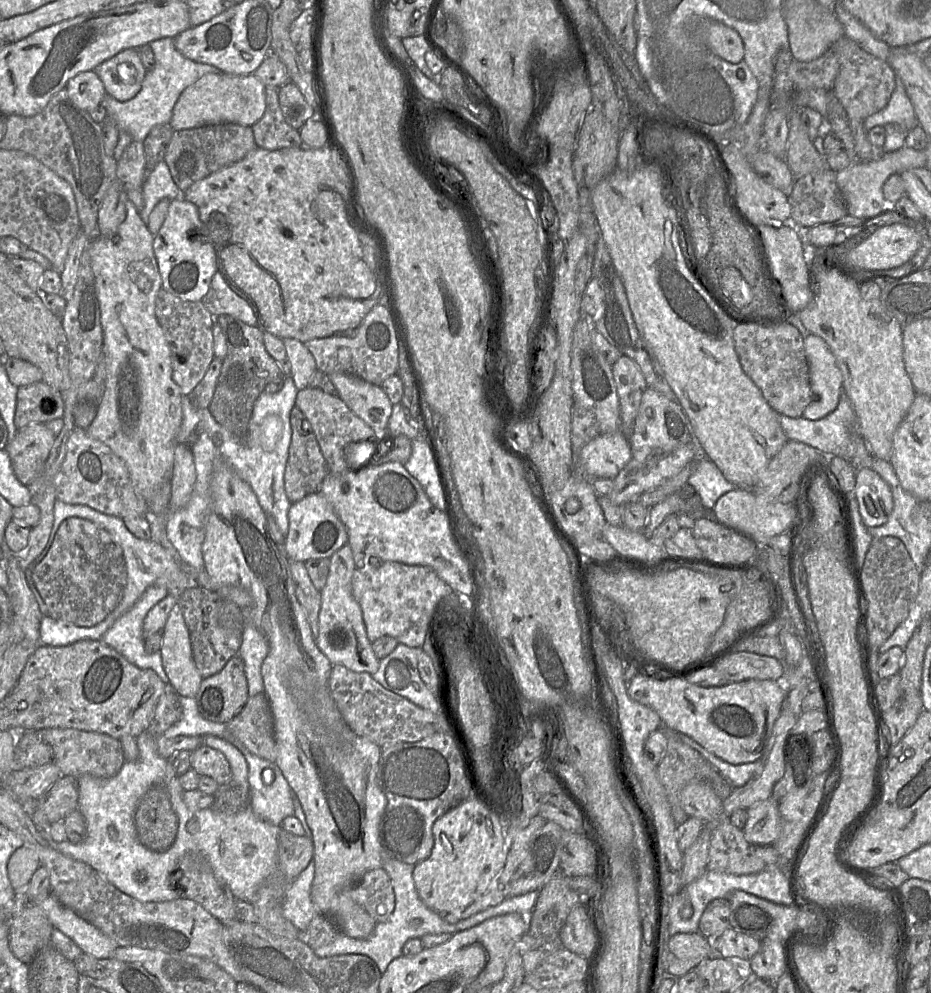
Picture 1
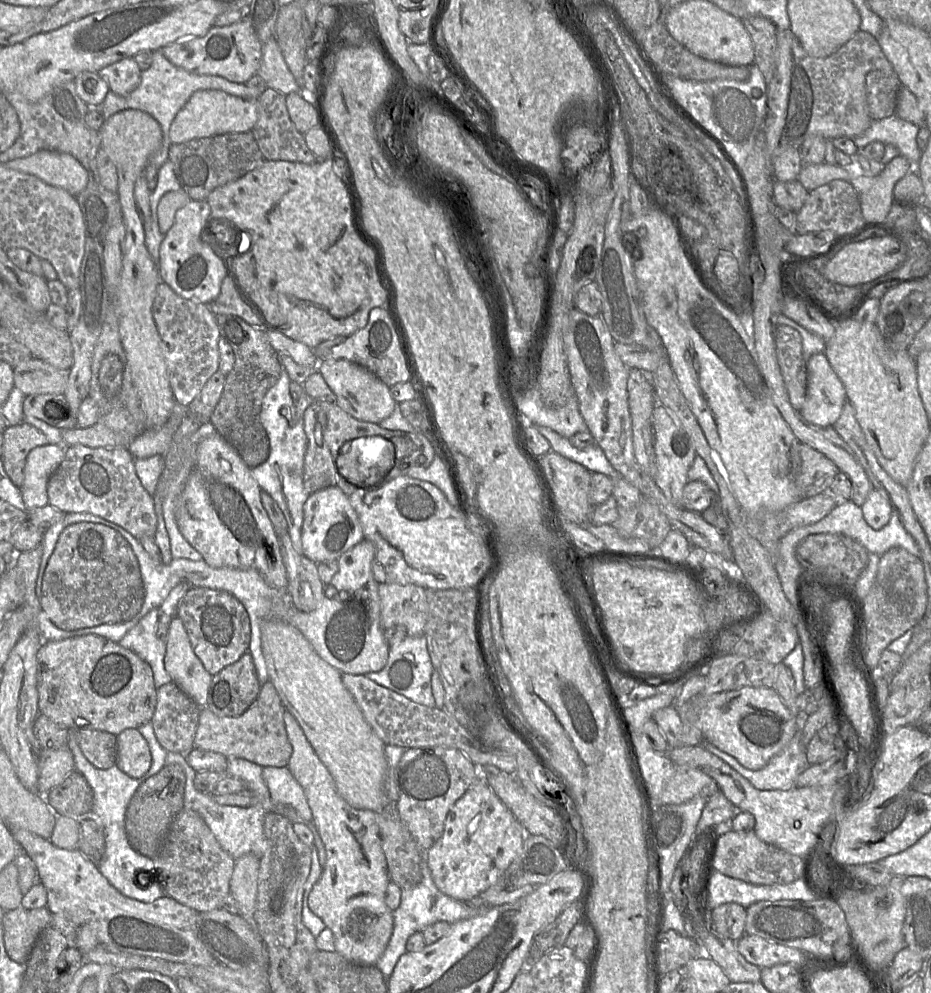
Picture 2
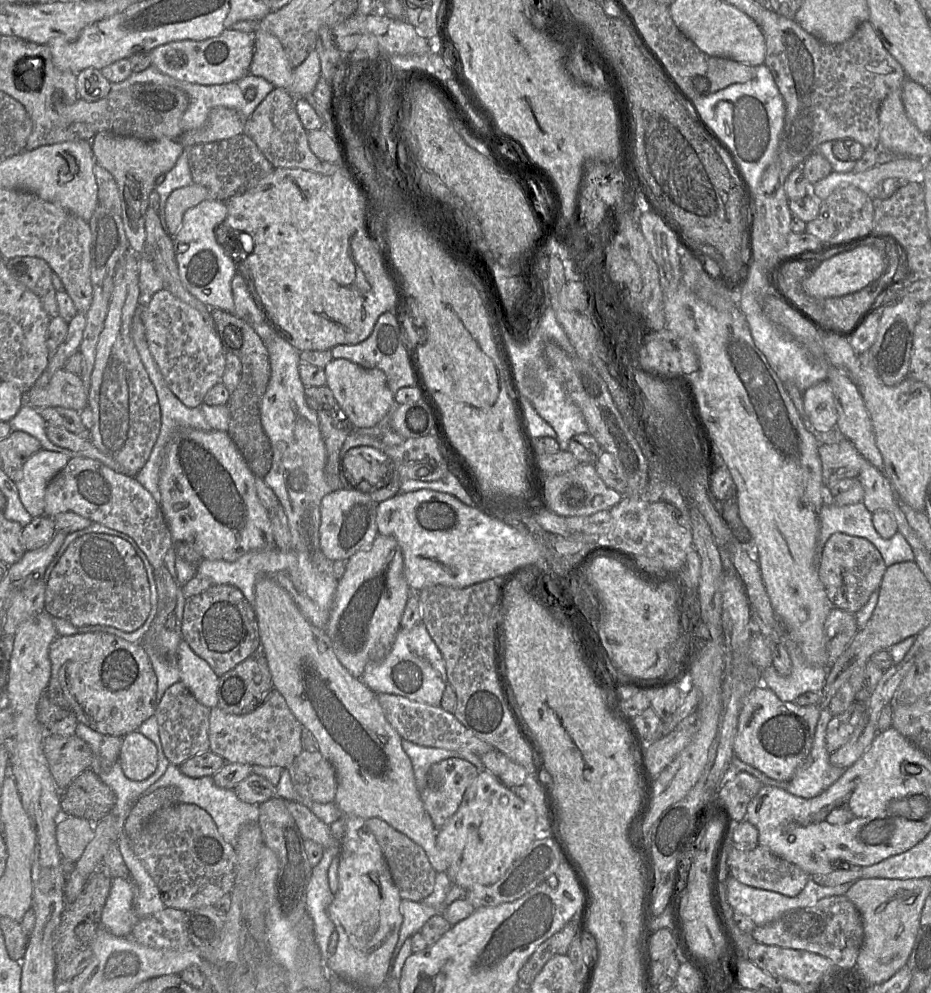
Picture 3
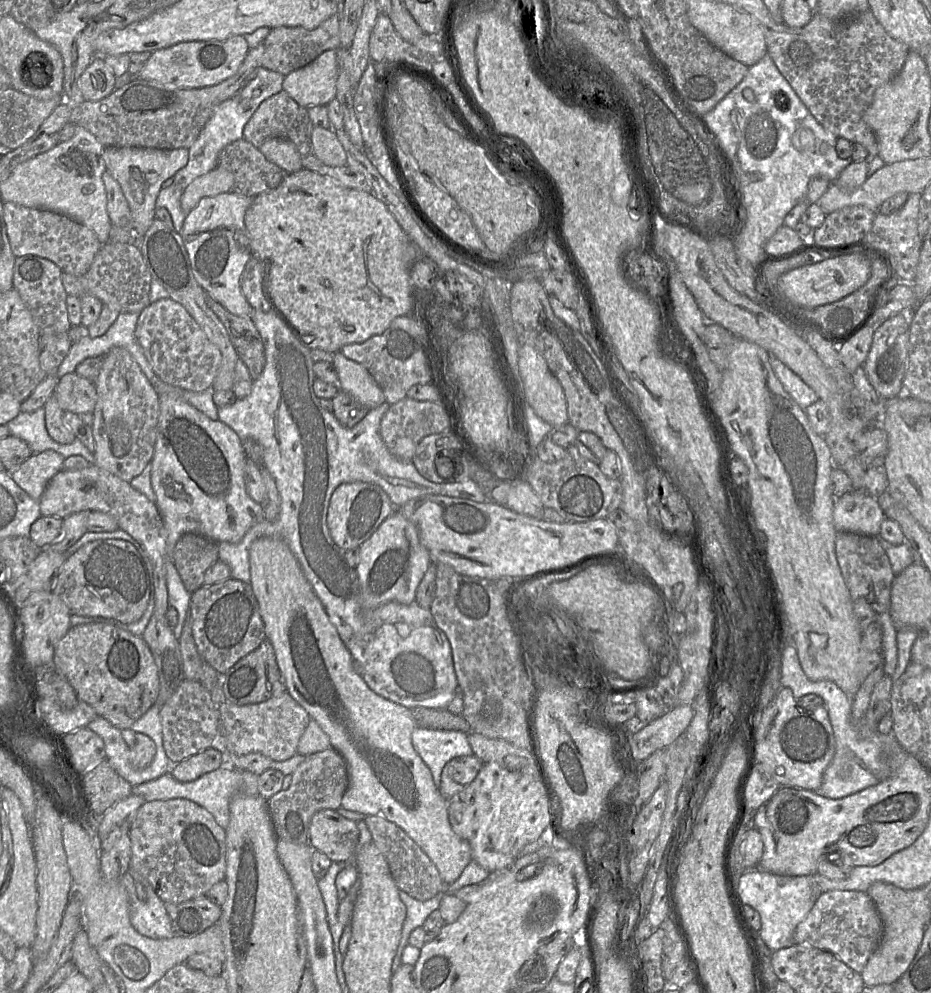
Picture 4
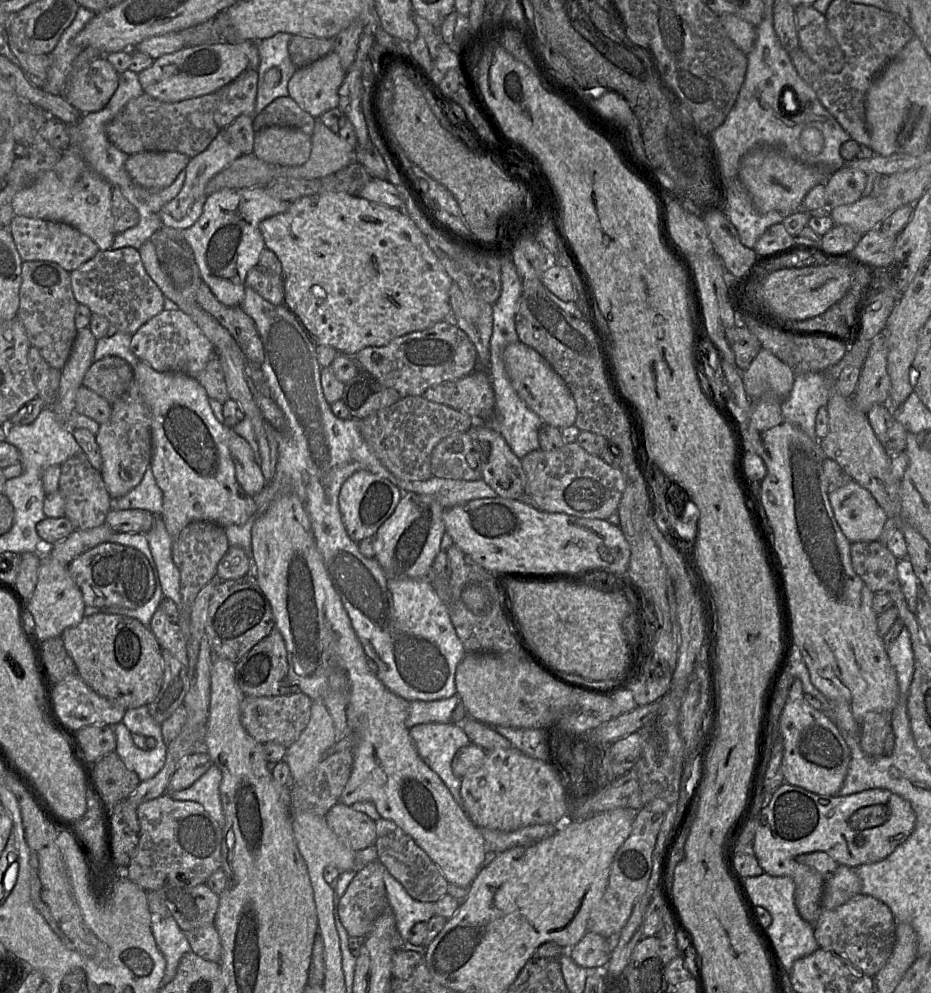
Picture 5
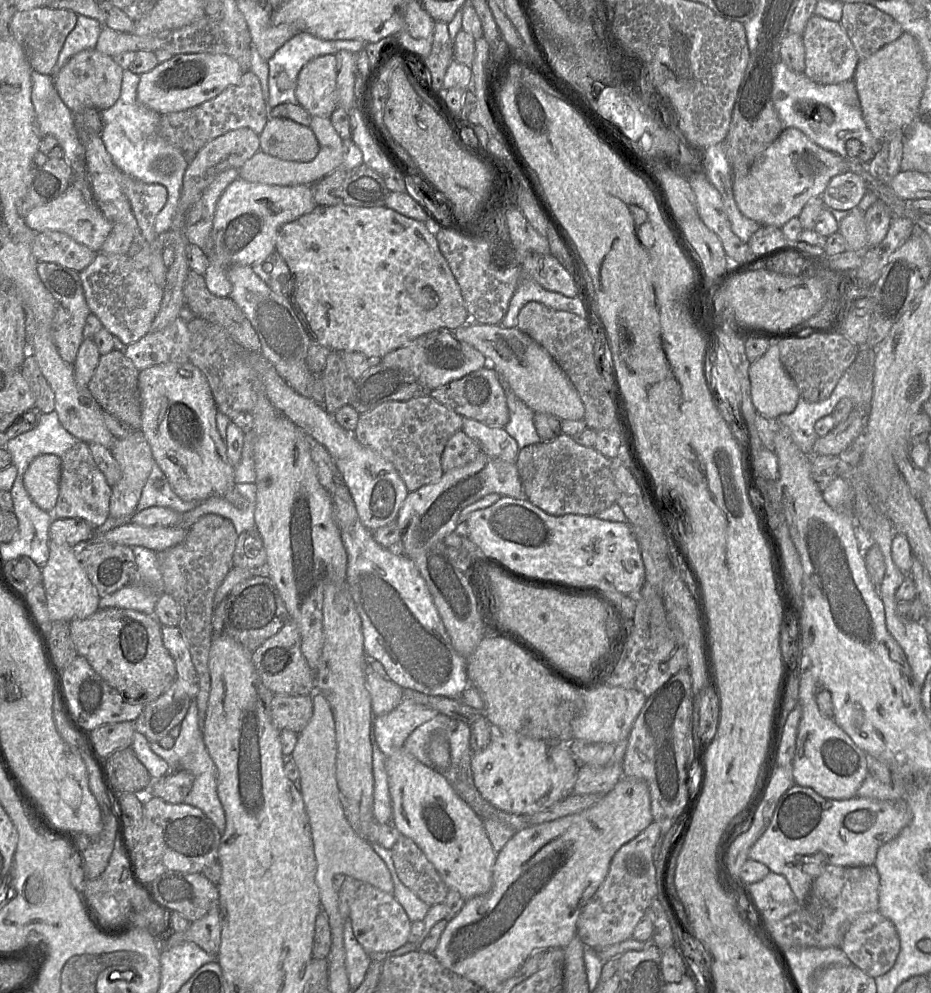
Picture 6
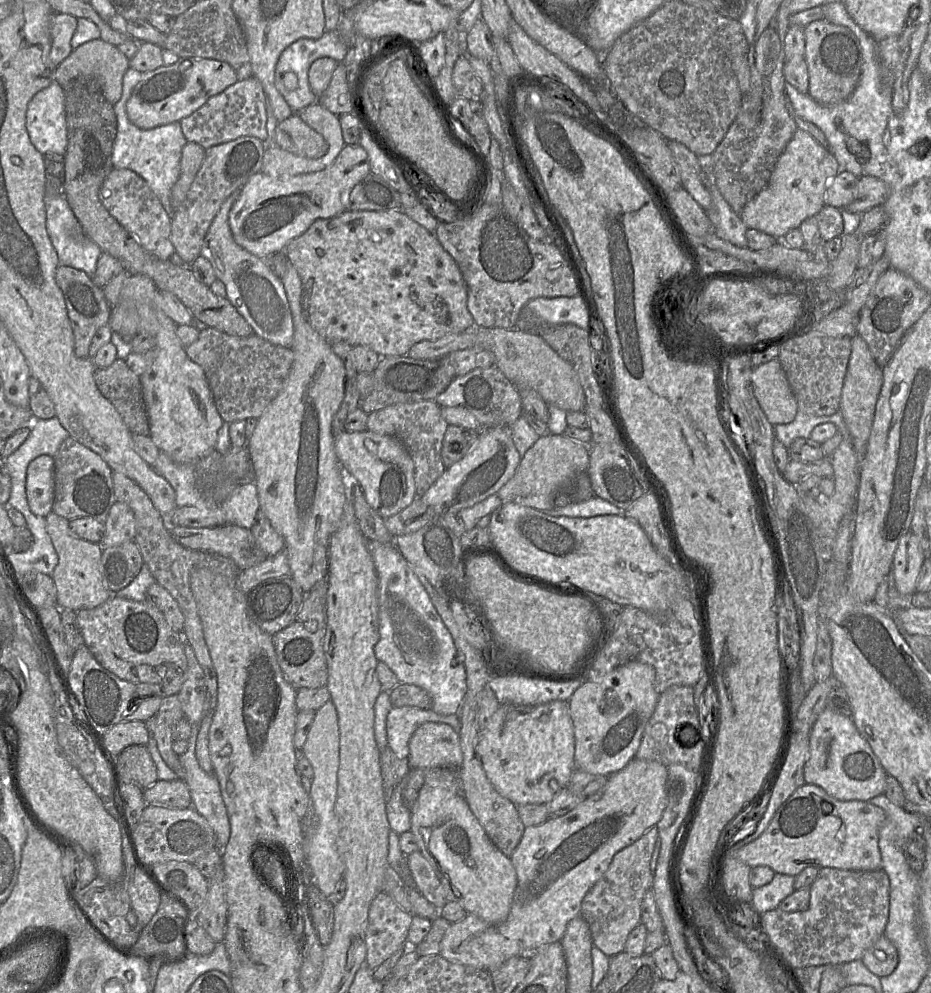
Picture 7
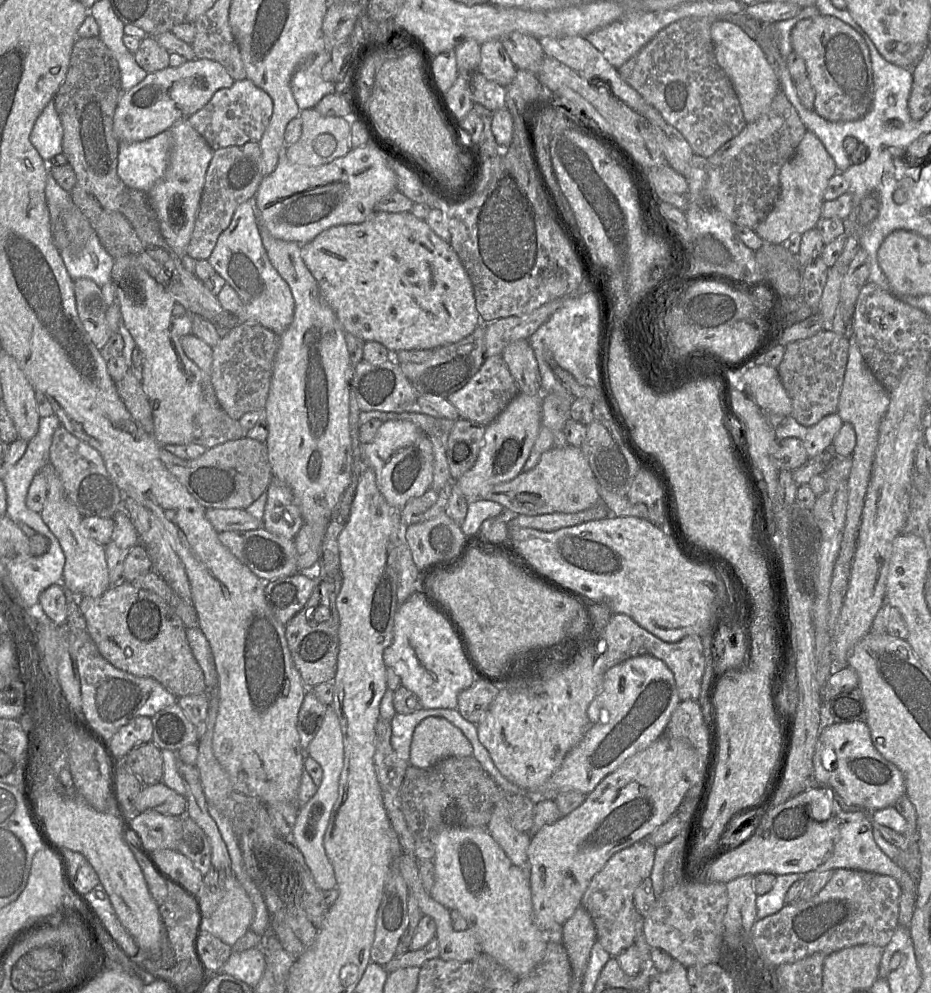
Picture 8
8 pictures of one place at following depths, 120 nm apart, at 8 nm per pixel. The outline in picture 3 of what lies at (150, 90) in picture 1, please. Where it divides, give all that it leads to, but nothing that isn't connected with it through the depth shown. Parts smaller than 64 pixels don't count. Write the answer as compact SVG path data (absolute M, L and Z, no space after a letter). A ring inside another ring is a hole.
M151 64L144 71L132 72L131 75L124 81L112 84L111 92L123 90L136 83L153 83L170 86L180 89L187 94L189 98L189 105L180 121L180 127L183 132L202 127L206 123L210 111L216 107L227 107L233 109L237 111L242 117L247 119L251 116L256 107L264 100L264 98L275 88L274 85L266 79L251 75L249 73L243 76L237 82L216 85L200 85L175 79L162 73ZM247 89L255 90L255 95L251 100L247 100L245 98L245 91Z

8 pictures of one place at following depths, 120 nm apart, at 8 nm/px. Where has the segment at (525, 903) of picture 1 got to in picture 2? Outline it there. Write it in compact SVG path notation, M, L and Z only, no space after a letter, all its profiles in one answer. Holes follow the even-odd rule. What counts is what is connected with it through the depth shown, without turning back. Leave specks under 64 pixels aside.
M426 856L421 861L422 880L412 888L401 889L401 902L399 907L393 911L393 932L389 943L376 963L378 969L389 977L400 957L406 953L406 943L411 935L416 932L422 932L427 926L437 922L446 921L451 924L480 916L489 911L490 906L483 904L480 906L470 906L466 902L455 900L442 892L436 887L431 872L426 863Z

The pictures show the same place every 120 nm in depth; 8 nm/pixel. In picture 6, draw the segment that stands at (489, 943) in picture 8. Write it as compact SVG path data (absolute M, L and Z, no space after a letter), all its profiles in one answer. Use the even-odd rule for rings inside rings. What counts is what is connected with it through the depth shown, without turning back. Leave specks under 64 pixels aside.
M403 747L386 757L385 768L392 806L392 825L416 843L450 890L456 890L465 900L488 893L492 887L497 853L490 843L483 819L461 799L442 772L419 762L407 754Z

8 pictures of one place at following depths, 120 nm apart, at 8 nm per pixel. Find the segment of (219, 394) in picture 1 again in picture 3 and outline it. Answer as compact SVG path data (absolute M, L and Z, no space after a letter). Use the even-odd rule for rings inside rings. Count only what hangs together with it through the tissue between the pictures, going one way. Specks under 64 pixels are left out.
M210 308L214 326L224 349L239 357L242 365L240 381L230 393L226 403L229 411L227 433L244 457L256 477L263 478L271 467L272 445L265 433L260 416L260 403L271 376L270 360L266 344L250 323L220 308Z

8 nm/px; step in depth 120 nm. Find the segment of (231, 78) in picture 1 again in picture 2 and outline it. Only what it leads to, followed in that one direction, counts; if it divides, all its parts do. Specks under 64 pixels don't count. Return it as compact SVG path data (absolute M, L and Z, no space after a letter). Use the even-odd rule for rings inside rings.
M221 90L194 92L172 121L169 138L172 143L182 143L224 133L251 131L258 119L258 101L247 100Z

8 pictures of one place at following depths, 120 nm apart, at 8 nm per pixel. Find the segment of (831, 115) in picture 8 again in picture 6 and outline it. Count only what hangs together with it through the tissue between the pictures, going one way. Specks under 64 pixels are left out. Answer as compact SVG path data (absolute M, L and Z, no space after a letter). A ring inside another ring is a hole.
M814 14L807 22L802 35L805 48L804 74L819 84L839 84L854 77L859 58L840 22Z

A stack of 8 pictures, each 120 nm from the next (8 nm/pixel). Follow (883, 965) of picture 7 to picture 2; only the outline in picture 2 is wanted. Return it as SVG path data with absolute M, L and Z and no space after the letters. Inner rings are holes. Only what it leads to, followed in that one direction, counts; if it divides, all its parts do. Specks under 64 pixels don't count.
M834 894L812 901L758 901L746 908L745 933L797 948L815 959L843 961L854 954L845 914Z

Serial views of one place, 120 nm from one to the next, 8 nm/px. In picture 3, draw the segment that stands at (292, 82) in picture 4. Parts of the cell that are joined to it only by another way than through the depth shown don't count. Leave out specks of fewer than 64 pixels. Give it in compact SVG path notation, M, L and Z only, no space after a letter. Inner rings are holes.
M314 50L293 69L293 83L286 89L294 97L310 98L321 77L321 63Z

